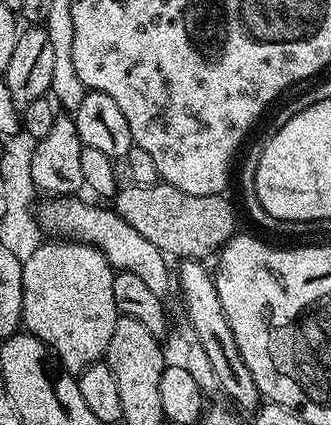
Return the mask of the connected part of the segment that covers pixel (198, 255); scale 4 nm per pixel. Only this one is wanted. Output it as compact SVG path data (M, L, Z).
M162 181L148 187L124 186L116 191L113 210L133 225L145 241L157 245L157 249L176 260L197 259L207 261L236 234L235 211L223 195L194 195L181 193L173 185Z

